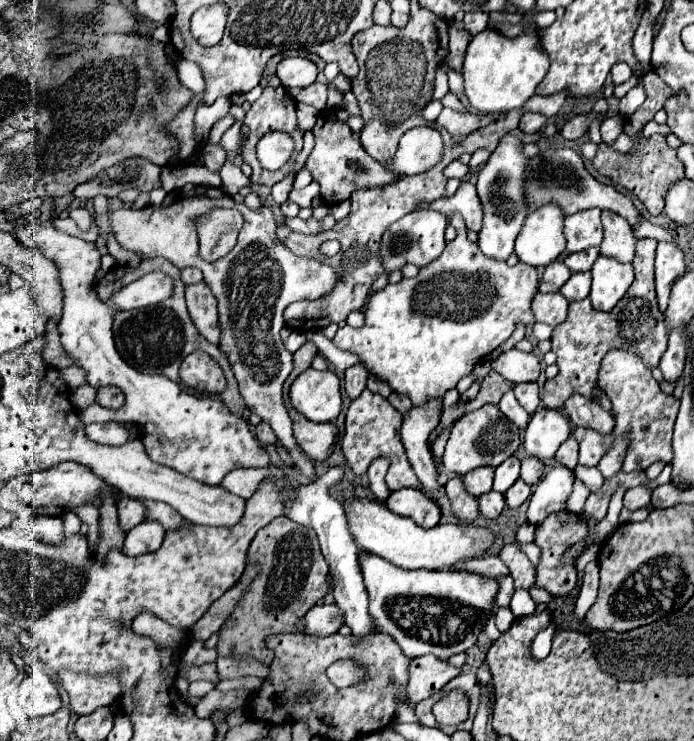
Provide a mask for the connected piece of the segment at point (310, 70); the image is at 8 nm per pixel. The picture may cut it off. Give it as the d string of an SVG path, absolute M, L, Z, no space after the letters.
M285 58L277 64L277 78L285 88L305 88L315 82L317 66L307 58Z

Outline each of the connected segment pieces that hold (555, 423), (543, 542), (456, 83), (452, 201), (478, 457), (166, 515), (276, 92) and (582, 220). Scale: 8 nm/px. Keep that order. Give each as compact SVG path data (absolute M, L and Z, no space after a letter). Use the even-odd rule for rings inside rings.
M541 408L531 416L523 444L529 456L547 460L555 456L555 452L569 438L569 434L571 434L569 420L563 412Z
M551 514L551 516L545 518L543 524L537 526L535 544L541 548L541 558L539 558L539 564L537 564L537 588L543 588L551 596L557 596L557 598L567 596L575 588L575 584L577 584L575 566L565 564L563 556L569 548L583 542L585 538L587 538L587 524L583 520L579 520L579 516L575 516L575 514L571 514L567 518L567 522L561 522L555 514Z
M449 70L449 92L453 92L455 96L463 94L463 78L455 70Z
M461 182L459 190L453 194L453 196L443 196L431 204L421 204L419 208L431 208L431 210L437 210L441 212L443 216L451 216L455 212L459 212L465 220L465 226L479 232L481 228L481 220L483 220L483 210L481 210L481 204L479 204L479 198L477 198L477 192L475 192L475 186L471 182Z
M485 404L479 410L463 414L451 428L451 438L445 446L443 454L443 466L451 474L467 474L469 470L475 470L479 466L499 466L507 456L511 456L521 438L519 430L511 424L511 430L507 430L507 418L501 414L497 406Z
M159 502L159 522L163 524L165 530L175 530L183 524L183 518L179 516L179 512L175 512L175 508Z
M267 86L267 88L263 90L263 94L259 96L259 100L253 102L251 110L245 114L243 124L247 124L249 130L251 130L251 134L249 134L249 138L247 138L245 146L243 146L243 160L253 168L251 182L253 182L253 184L263 184L263 186L273 186L273 184L281 182L281 180L293 170L293 166L295 166L295 158L297 158L297 154L299 154L301 148L303 148L303 130L299 128L297 118L295 118L295 100L285 92L283 86ZM273 130L283 130L283 132L289 132L291 136L295 136L295 152L293 152L295 158L291 158L281 170L269 172L269 170L263 170L261 164L257 162L257 158L255 158L255 144L259 142L259 138L261 138L263 134L273 132Z
M589 208L565 218L565 238L567 238L567 252L587 250L591 246L599 248L603 240L601 228L601 210Z

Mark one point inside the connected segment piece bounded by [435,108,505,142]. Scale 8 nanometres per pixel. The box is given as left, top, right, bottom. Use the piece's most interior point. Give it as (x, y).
(459, 124)

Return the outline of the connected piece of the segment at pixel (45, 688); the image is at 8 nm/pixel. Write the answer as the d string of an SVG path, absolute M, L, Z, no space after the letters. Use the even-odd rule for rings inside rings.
M31 670L19 686L19 706L29 718L43 718L61 708L59 694L47 674Z

